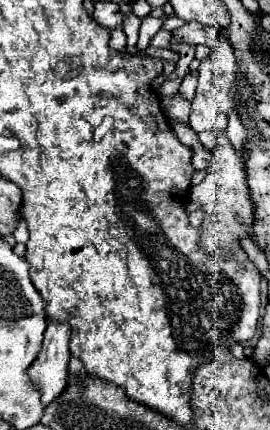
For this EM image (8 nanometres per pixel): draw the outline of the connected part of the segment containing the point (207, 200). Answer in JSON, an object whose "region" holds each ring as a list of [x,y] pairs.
{"region":[[[226,135],[216,136],[216,145],[211,152],[213,158],[209,162],[205,180],[199,186],[191,188],[189,200],[201,202],[201,210],[207,212],[207,218],[201,224],[205,228],[205,236],[203,236],[205,250],[215,258],[223,258],[225,250],[235,240],[249,234],[249,226],[253,224],[253,206],[249,200],[245,166],[241,162],[239,152],[229,142],[229,138]]]}

